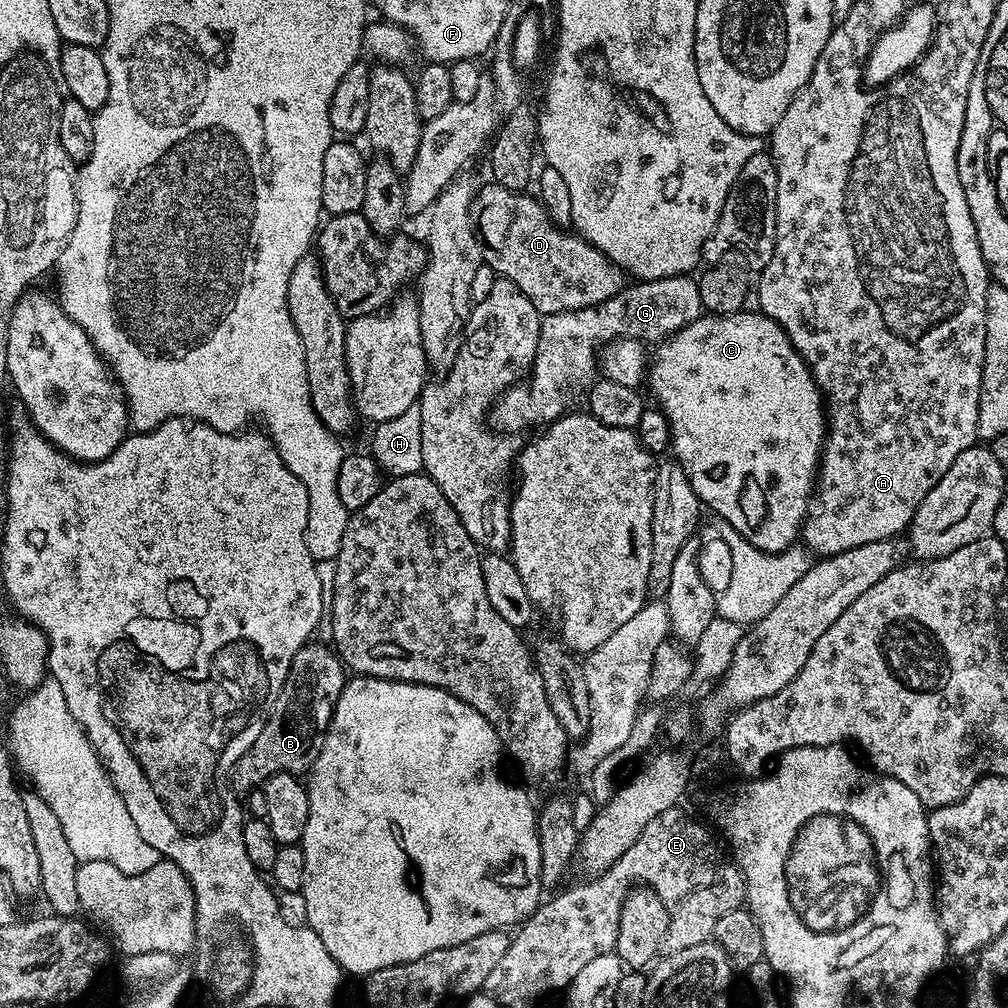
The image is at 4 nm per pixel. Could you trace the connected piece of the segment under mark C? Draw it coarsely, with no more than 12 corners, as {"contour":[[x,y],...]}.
{"contour":[[763,312],[701,314],[646,388],[701,505],[797,543],[826,405]]}

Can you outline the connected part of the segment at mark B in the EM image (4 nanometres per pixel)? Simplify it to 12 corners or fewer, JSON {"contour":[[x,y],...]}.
{"contour":[[309,642],[230,783],[311,772],[346,669]]}

